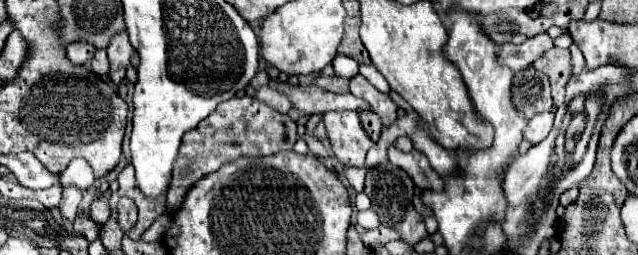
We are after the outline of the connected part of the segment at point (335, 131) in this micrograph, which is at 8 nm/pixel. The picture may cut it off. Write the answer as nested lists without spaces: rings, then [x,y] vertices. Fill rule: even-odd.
[[[331,111],[323,115],[331,149],[343,165],[363,167],[367,151],[375,141],[365,133],[357,111]]]

